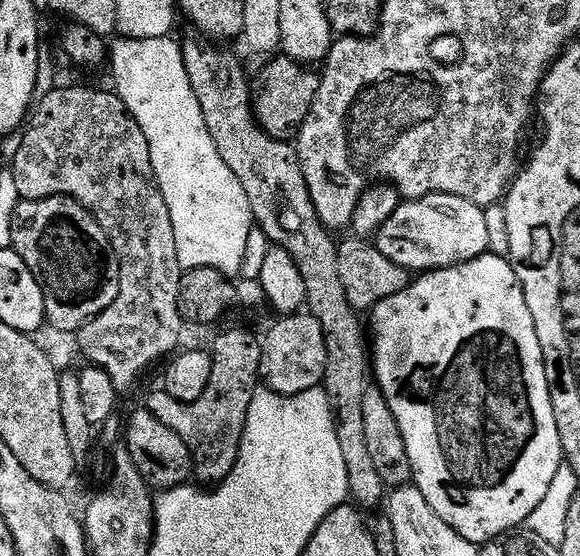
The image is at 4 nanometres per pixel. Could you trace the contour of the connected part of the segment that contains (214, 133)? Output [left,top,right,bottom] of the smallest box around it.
[181,38,387,508]

